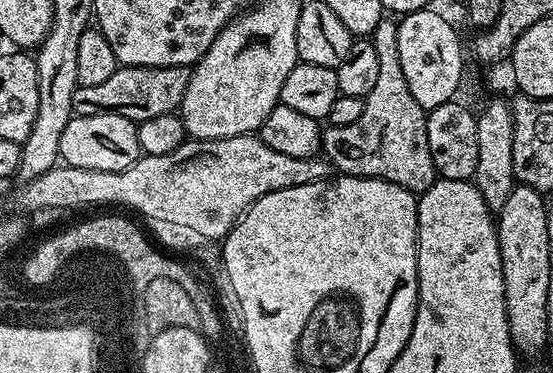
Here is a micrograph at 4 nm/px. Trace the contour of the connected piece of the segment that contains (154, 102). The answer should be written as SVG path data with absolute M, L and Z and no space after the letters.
M119 66L108 81L101 85L78 86L72 97L74 115L97 115L98 112L116 113L140 124L146 119L173 115L184 101L191 68L188 67L123 67Z

